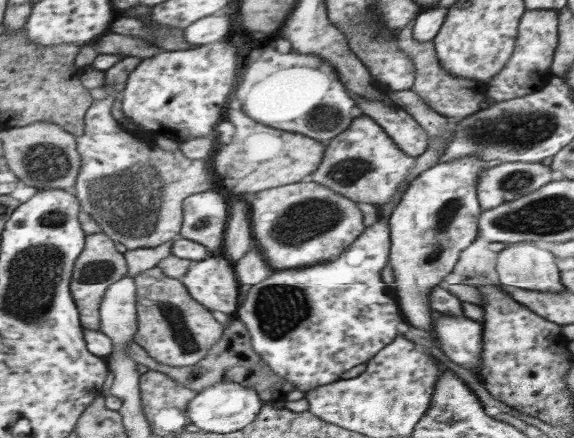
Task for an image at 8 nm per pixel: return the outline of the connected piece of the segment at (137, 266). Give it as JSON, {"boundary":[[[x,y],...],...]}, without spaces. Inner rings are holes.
{"boundary":[[[176,234],[174,240],[166,242],[162,246],[156,246],[156,248],[126,248],[123,252],[126,264],[128,264],[128,274],[126,275],[136,278],[141,272],[158,267],[160,262],[173,254],[173,242],[182,238],[181,234]]]}

